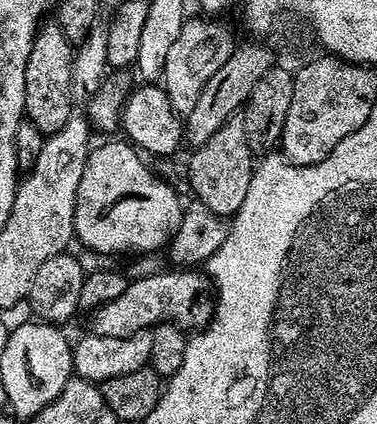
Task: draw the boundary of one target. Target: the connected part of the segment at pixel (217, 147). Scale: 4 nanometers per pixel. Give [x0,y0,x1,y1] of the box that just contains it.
[188,115,256,219]

